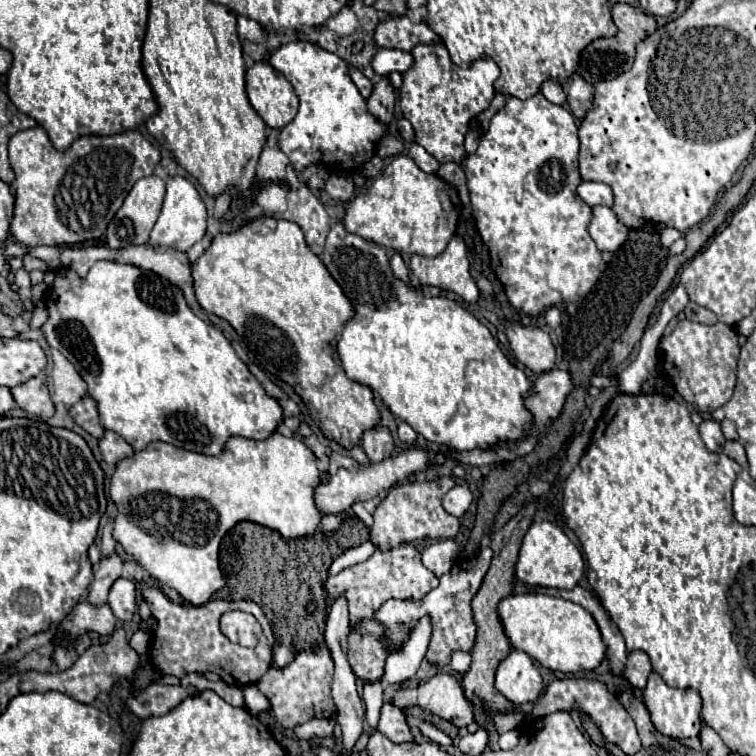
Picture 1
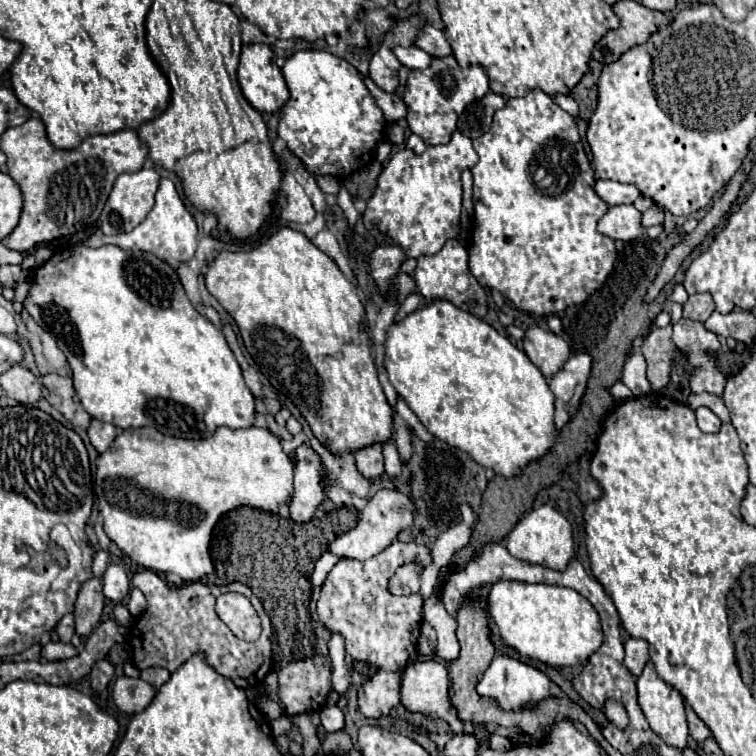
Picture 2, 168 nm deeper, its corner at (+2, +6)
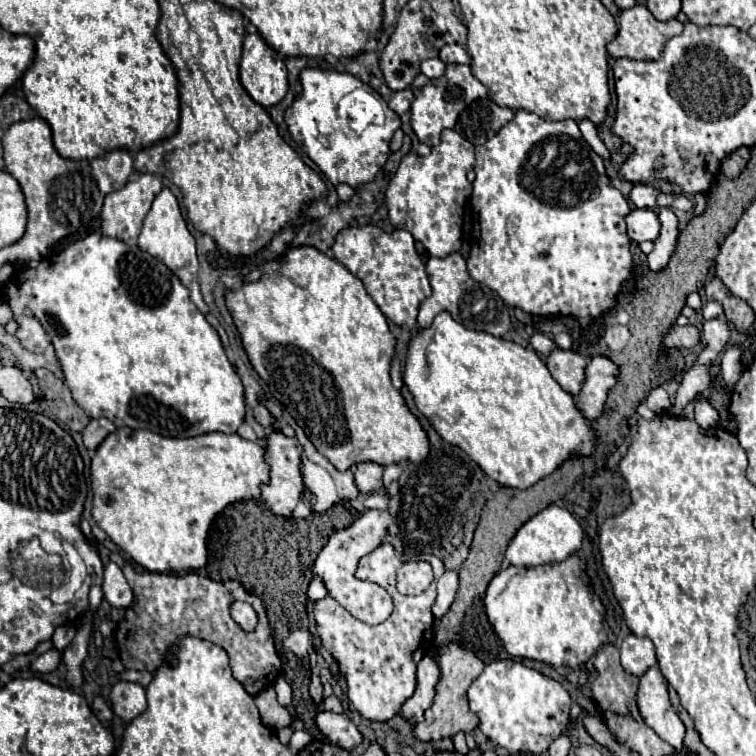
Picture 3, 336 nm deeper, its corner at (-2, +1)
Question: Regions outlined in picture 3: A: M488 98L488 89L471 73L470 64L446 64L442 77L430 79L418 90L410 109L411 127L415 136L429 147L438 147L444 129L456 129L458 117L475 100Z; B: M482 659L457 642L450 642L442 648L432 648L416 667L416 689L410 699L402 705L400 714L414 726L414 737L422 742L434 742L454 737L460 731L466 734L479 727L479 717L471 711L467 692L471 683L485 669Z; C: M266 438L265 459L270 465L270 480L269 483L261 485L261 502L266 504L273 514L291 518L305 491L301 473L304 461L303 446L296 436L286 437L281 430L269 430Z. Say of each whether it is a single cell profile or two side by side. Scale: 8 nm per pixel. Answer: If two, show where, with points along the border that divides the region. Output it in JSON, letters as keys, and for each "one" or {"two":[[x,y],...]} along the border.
{"A":"one","B":{"two":[[427,655],[436,659],[441,676],[435,685],[432,704],[424,718],[414,726]]},"C":"one"}

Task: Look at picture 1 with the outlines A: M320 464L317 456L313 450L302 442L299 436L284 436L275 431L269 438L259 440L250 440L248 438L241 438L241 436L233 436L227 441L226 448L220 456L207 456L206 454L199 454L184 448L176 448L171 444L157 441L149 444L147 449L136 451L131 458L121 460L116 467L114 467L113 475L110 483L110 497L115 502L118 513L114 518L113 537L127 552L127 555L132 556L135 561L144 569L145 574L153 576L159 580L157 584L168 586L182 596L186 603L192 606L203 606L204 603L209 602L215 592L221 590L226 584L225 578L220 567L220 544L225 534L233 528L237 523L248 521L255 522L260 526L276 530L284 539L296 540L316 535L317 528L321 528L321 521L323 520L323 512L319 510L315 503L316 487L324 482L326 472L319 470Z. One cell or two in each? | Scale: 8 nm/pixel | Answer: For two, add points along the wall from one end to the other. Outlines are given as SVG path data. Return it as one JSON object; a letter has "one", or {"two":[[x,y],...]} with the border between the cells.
{"A":"one"}

